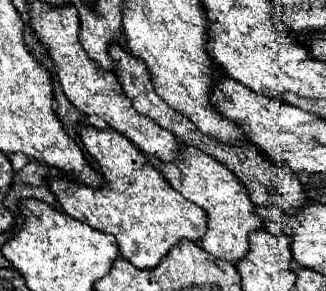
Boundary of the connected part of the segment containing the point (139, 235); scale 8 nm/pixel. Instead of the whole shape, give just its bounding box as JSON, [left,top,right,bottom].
[48,126,206,268]

